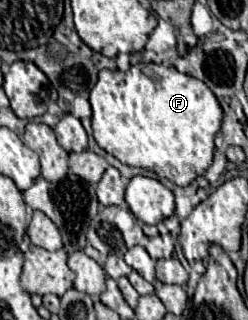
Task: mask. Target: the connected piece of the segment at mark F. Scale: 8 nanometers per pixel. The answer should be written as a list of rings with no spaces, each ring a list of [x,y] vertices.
[[[135,64],[127,72],[121,70],[101,70],[99,80],[91,90],[91,108],[93,108],[93,138],[109,154],[127,166],[147,168],[159,172],[177,186],[187,186],[213,162],[213,138],[221,128],[223,110],[215,94],[197,78],[177,72],[175,68],[165,68],[159,64]]]

